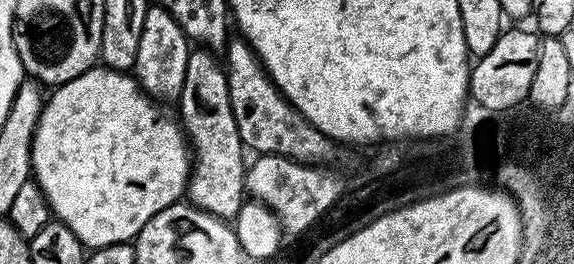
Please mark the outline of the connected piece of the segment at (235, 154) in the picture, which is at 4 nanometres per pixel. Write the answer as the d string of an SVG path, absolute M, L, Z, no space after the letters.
M194 47L189 53L179 107L181 107L179 123L191 149L188 203L199 210L218 216L220 220L236 221L241 205L247 200L245 191L247 149L239 138L235 114L231 114L231 98L222 61L204 47Z

